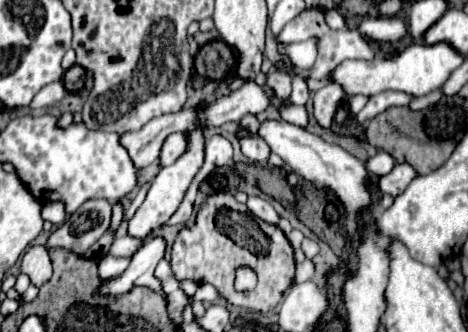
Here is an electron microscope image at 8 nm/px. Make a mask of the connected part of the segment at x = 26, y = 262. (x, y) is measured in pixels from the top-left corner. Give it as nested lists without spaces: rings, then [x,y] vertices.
[[[30,246],[22,258],[22,272],[30,276],[32,284],[42,286],[52,276],[52,264],[46,246]]]

